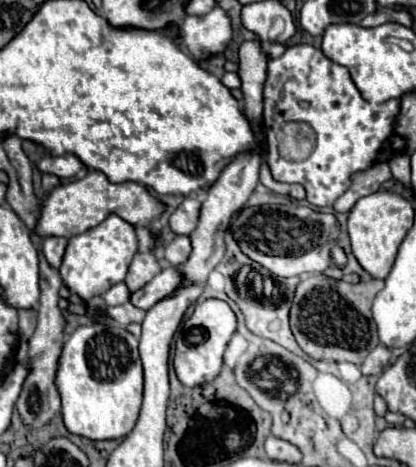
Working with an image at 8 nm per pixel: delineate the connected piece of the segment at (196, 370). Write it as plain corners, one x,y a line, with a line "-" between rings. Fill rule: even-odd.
204,300
196,304
192,316
184,322
182,332
176,338
176,354
174,354
176,376
186,388
210,384
218,376
222,368
222,354
234,330
236,330
236,316
224,300

